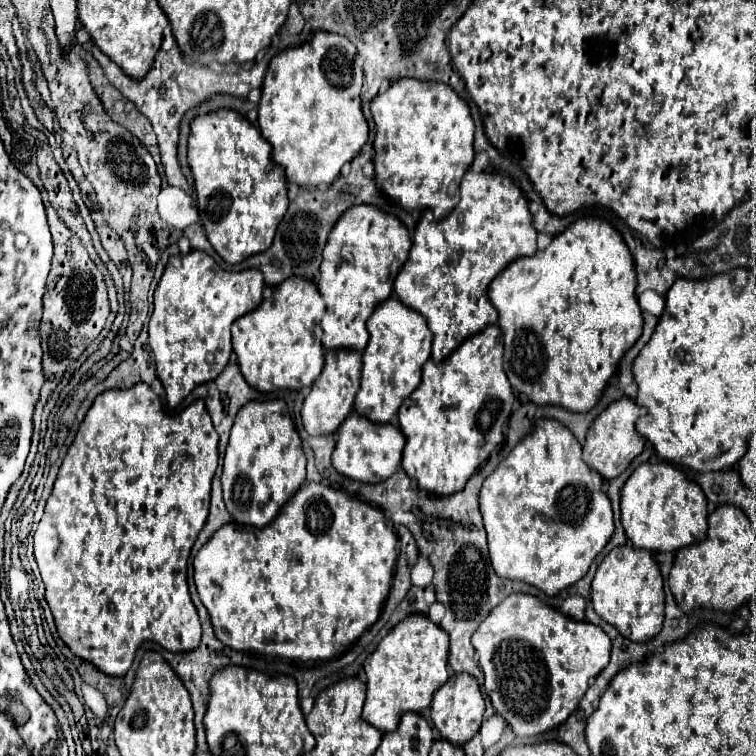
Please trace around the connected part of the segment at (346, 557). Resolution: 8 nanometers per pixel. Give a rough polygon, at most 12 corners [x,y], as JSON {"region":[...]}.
{"region":[[305,483],[195,555],[215,635],[297,661],[377,621],[397,535]]}

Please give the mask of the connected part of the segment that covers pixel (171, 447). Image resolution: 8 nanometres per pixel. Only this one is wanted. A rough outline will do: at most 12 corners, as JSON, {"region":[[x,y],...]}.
{"region":[[89,407],[35,533],[59,637],[123,677],[199,645],[219,435]]}

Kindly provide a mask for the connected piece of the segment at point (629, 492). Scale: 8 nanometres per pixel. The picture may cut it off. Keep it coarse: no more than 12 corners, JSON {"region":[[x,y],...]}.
{"region":[[671,463],[623,485],[635,547],[677,551],[707,537],[707,499]]}

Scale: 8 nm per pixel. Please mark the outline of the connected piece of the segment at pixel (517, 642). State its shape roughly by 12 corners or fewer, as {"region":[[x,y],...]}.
{"region":[[513,593],[473,647],[519,737],[565,723],[611,639]]}

